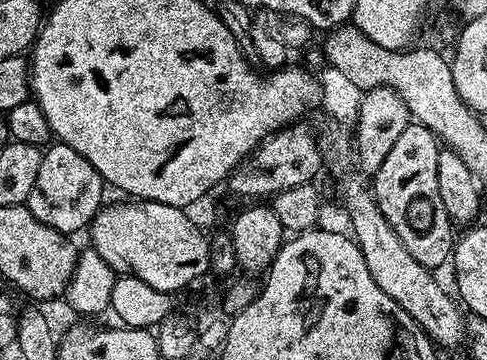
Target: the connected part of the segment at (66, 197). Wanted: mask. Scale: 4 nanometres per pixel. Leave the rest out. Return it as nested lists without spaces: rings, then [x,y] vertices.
[[[54,142],[42,153],[40,170],[36,174],[36,186],[32,186],[32,194],[28,194],[25,205],[37,220],[44,226],[52,226],[52,230],[63,234],[89,229],[94,215],[103,207],[102,175],[84,158],[84,154],[76,154],[72,146]]]

